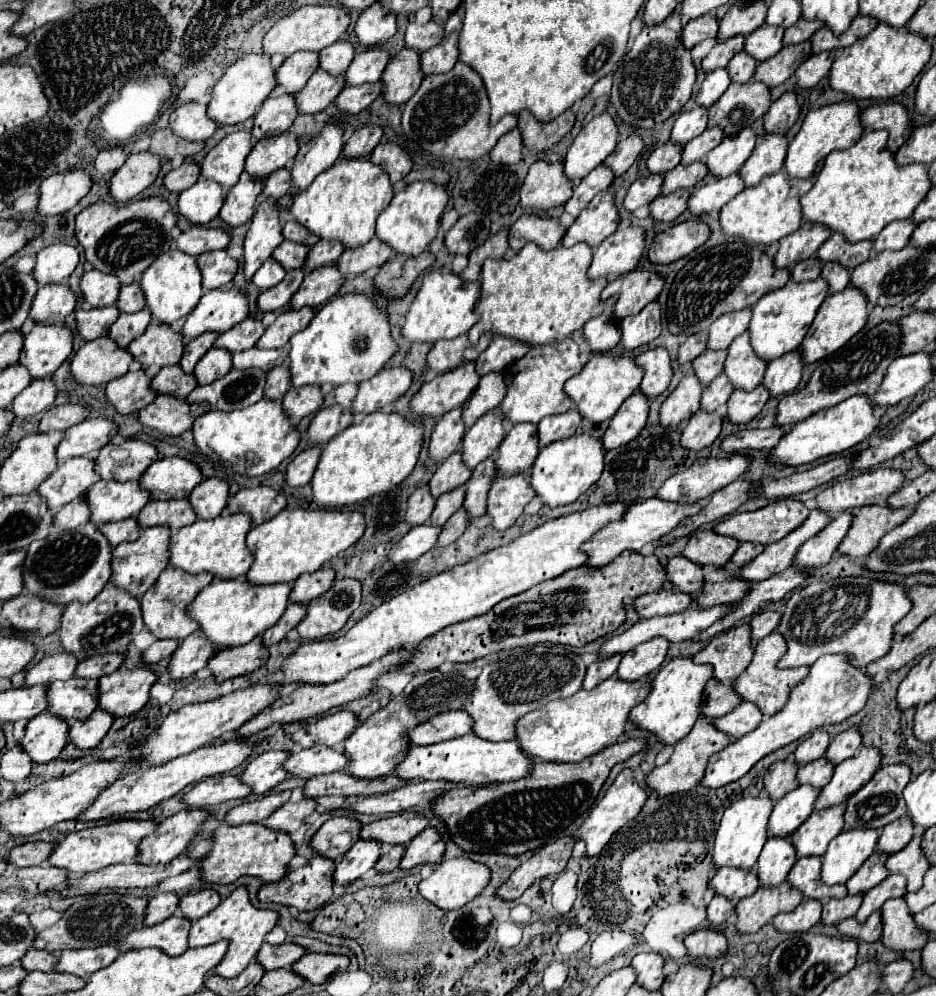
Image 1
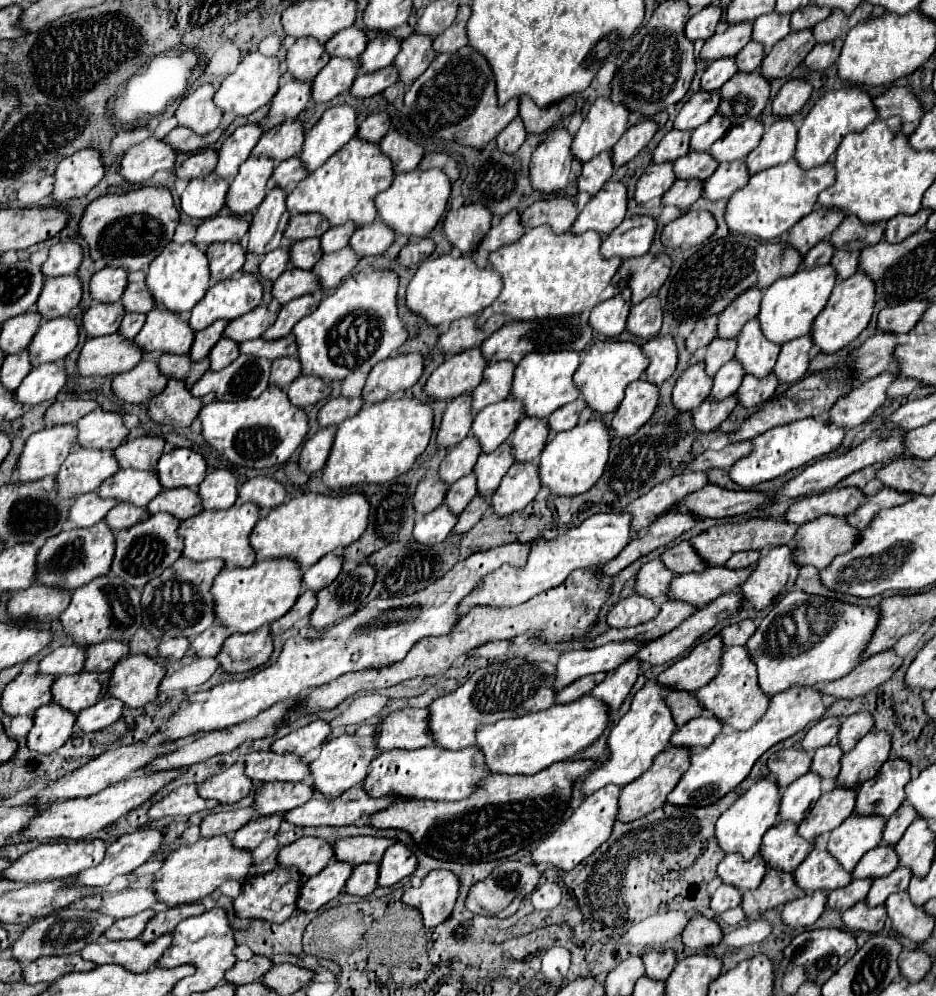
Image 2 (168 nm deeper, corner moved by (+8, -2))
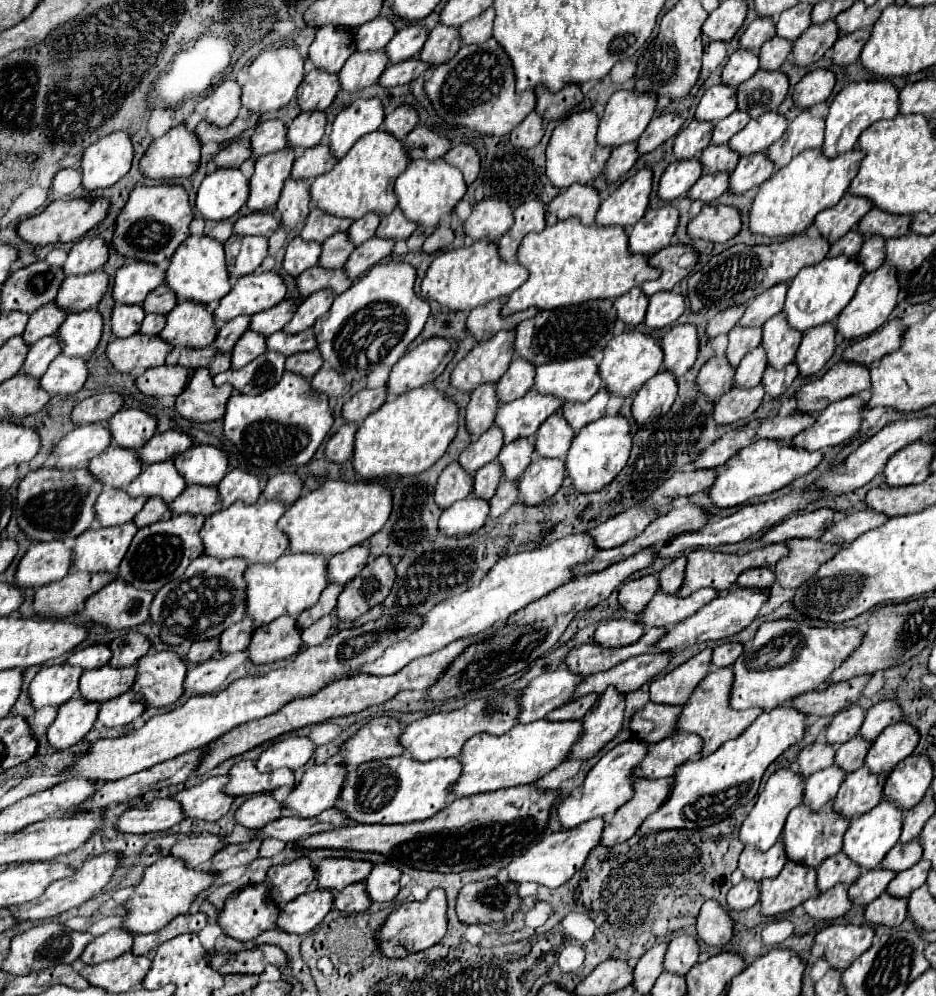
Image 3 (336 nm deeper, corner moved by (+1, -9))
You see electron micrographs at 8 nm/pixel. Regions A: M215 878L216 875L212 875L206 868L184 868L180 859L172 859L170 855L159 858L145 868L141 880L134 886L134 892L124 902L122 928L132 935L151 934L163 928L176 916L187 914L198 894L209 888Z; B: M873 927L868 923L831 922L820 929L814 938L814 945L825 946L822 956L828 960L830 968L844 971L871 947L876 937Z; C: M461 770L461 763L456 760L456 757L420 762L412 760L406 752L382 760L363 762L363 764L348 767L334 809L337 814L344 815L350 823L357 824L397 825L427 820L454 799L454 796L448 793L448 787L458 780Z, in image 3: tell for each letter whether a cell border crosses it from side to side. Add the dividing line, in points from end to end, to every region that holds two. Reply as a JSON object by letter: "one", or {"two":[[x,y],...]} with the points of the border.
{"A":"one","B":"one","C":"one"}

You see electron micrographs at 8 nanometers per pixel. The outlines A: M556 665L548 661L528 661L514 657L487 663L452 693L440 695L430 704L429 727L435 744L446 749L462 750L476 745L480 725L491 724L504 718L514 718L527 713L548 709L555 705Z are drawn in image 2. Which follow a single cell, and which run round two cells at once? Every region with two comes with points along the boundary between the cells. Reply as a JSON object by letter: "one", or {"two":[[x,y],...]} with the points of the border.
{"A":"one"}

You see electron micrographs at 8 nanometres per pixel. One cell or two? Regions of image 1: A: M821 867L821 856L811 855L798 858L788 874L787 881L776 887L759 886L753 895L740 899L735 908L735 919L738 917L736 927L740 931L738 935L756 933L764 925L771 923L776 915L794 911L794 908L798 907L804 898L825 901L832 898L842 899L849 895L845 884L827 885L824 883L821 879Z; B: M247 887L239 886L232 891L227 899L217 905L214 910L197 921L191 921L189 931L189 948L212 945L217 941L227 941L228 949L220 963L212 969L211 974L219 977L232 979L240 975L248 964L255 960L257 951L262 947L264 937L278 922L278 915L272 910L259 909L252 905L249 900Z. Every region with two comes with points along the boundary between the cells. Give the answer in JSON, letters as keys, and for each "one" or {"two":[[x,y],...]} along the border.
{"A":{"two":[[787,879],[795,887],[805,897]]},"B":"one"}

